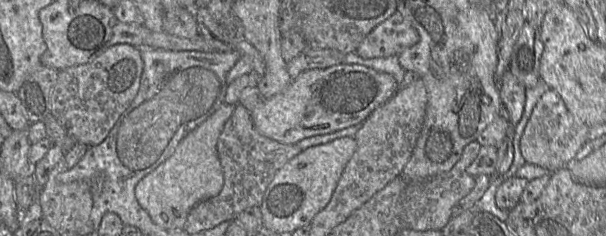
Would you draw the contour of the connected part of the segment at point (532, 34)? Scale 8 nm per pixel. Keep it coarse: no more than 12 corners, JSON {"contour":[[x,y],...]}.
{"contour":[[525,23],[508,70],[537,85],[544,45],[541,27]]}

